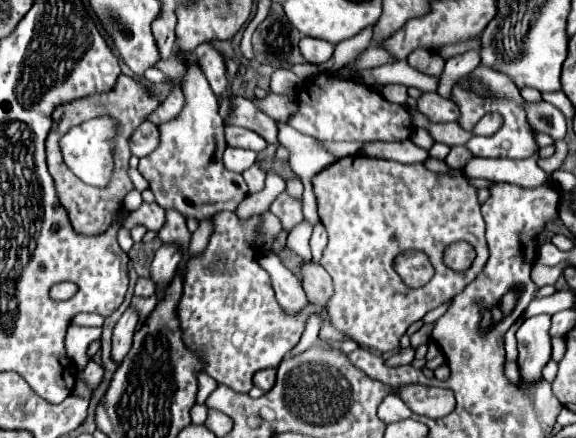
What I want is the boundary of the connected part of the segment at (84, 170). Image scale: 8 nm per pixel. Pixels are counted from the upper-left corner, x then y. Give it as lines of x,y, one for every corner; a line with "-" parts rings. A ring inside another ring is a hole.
96,117
88,123
82,123
74,129
70,129
62,139
60,139
60,147
62,147
62,155
66,165
70,167
70,171
80,177
84,183
98,187
98,177
100,177
100,170
104,170
104,183
110,183
110,177
114,169
113,154
116,151
114,147
114,137
118,131
118,121
112,117

